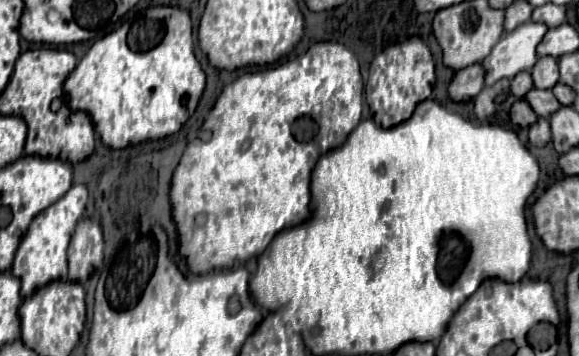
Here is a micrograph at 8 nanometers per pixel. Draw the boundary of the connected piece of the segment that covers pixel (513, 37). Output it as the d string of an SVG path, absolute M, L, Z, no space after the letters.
M526 21L514 31L506 33L482 61L486 69L486 85L494 85L502 77L512 79L520 71L530 71L538 61L536 47L546 31L546 25Z

